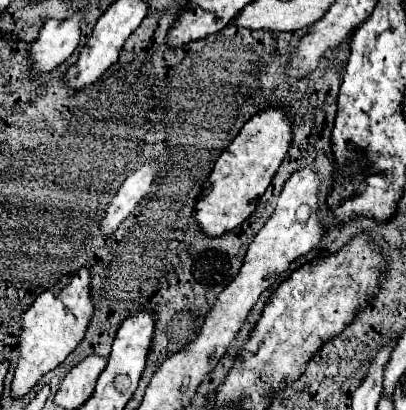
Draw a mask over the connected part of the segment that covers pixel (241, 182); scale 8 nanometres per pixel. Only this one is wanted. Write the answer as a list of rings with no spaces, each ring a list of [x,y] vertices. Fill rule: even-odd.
[[[264,110],[258,116],[250,118],[242,126],[238,136],[232,140],[232,144],[218,156],[212,174],[204,182],[194,206],[194,222],[208,238],[216,238],[230,232],[254,212],[258,198],[270,186],[280,162],[284,160],[290,148],[290,126],[292,124],[284,110]]]

